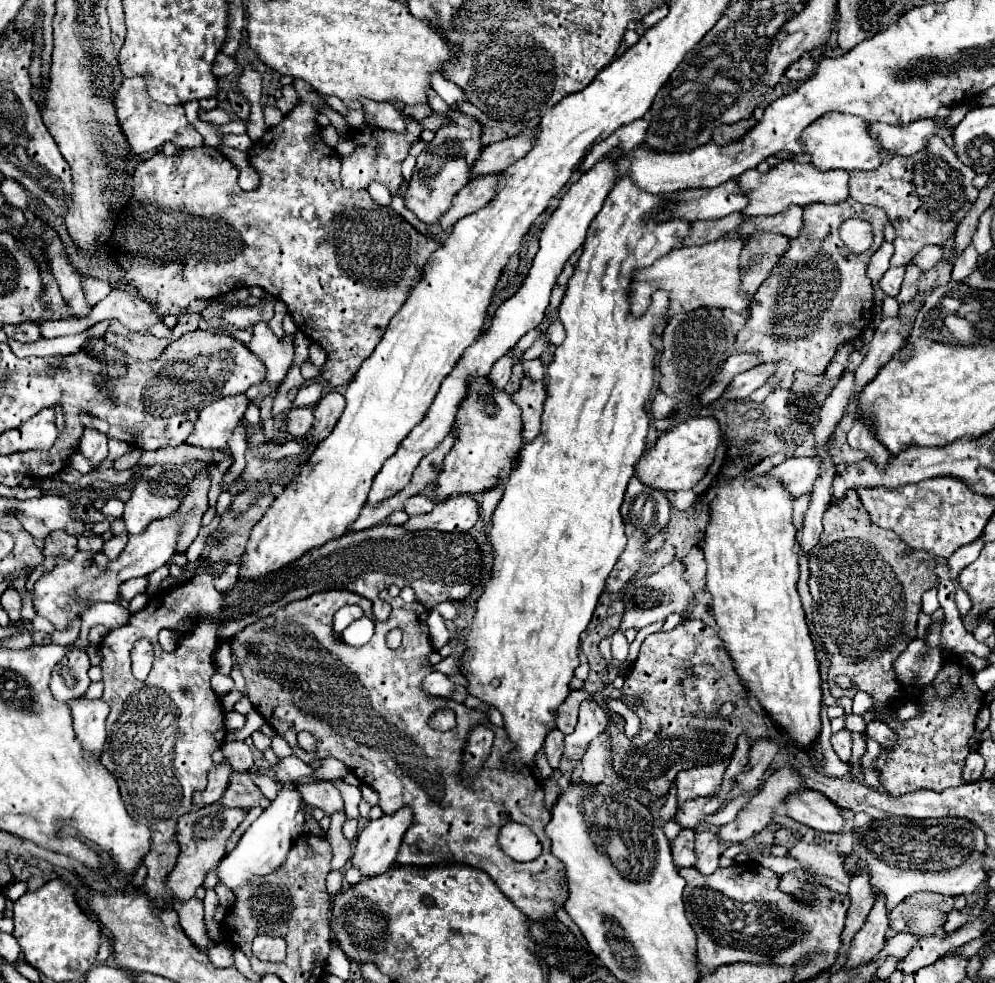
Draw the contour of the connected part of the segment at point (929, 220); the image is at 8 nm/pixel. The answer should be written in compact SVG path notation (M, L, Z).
M930 136L930 144L914 156L898 156L882 150L882 164L876 170L850 172L850 196L862 204L878 206L886 212L896 230L894 256L890 266L906 266L926 244L942 244L972 208L978 190L972 184L974 170L966 168L954 150L940 136Z

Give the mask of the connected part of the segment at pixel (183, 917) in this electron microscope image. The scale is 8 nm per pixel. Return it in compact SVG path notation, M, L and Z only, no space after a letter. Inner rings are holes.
M172 898L172 908L178 912L178 918L180 918L180 926L184 928L186 936L204 952L208 952L208 948L214 944L208 934L206 934L206 928L204 928L204 908L202 908L202 902L198 898L192 898L190 902L186 900L178 900L178 898Z

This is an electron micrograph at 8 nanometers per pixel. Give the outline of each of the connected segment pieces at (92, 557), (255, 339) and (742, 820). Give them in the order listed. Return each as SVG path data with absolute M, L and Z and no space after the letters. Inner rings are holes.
M78 550L74 558L58 556L58 566L54 566L50 572L46 572L42 578L38 578L38 582L32 588L32 602L34 602L36 614L50 620L56 630L64 630L76 614L82 614L86 610L72 596L76 584L94 580L100 572L106 570L106 564L108 564L108 558L102 552L82 552L82 550Z
M258 322L252 326L252 340L248 342L248 348L260 356L260 360L266 364L268 372L266 372L266 384L270 388L276 388L288 368L292 366L292 356L294 356L294 348L286 348L280 344L280 340L274 336L274 332L268 328L266 322Z
M784 766L766 780L764 788L758 794L750 798L750 804L746 804L746 808L738 812L736 820L722 826L716 836L724 844L746 842L768 826L774 810L784 802L790 792L796 790L804 790L802 778L790 766Z

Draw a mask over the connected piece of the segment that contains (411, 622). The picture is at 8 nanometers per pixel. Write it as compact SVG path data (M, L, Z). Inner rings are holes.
M326 590L306 596L302 600L294 600L274 614L256 620L254 624L240 630L230 640L232 650L232 664L240 666L244 674L248 698L256 712L274 728L278 736L282 736L294 754L304 760L322 760L322 758L338 758L342 760L350 772L354 772L364 784L374 788L380 794L380 808L384 814L394 814L398 808L408 806L412 810L412 824L404 834L400 852L394 860L396 866L446 866L446 864L466 864L478 868L494 880L494 884L518 906L530 920L548 920L556 916L556 910L566 902L566 878L564 878L564 864L550 852L550 840L544 832L544 826L550 822L550 812L544 810L544 790L540 788L538 780L532 776L530 770L526 772L510 772L502 762L502 756L514 748L510 740L506 740L506 732L496 726L496 754L486 760L482 772L466 782L462 778L462 748L466 748L466 736L474 724L490 726L488 718L480 710L468 710L466 706L456 704L448 698L426 696L420 688L420 682L426 674L432 672L430 662L426 656L432 652L430 636L428 636L428 610L418 604L406 604L402 598L390 598L384 590L380 600L392 606L392 616L386 622L378 622L372 614L372 602L348 592L348 590ZM346 604L356 604L364 610L374 624L374 636L364 646L350 646L342 638L338 638L332 630L332 618L336 610ZM394 628L402 630L402 644L396 650L386 646L386 634ZM438 710L452 710L456 714L456 726L448 732L434 730L428 722ZM298 732L310 732L316 738L316 750L306 752L298 746ZM518 822L532 828L538 840L544 846L544 854L528 864L518 864L510 856L502 852L498 846L498 832L504 824Z

